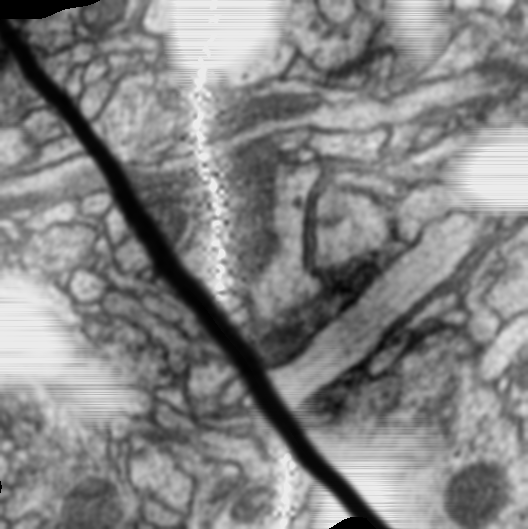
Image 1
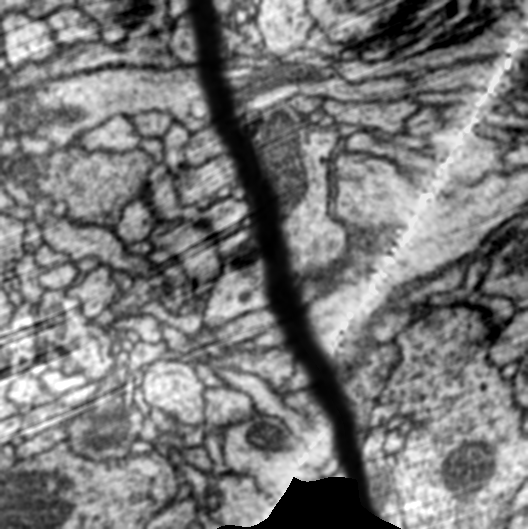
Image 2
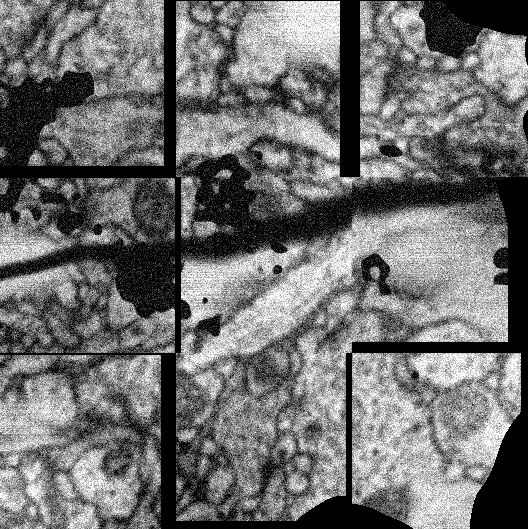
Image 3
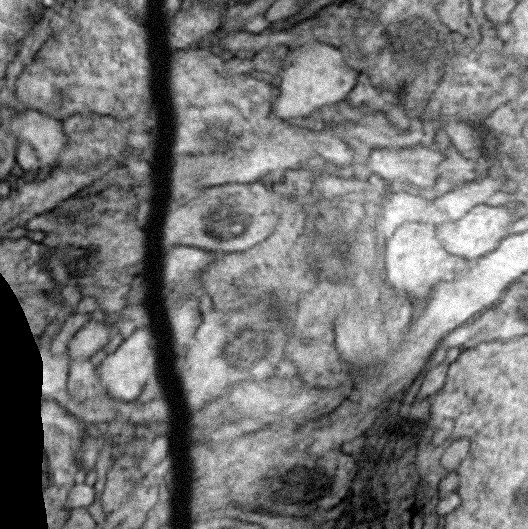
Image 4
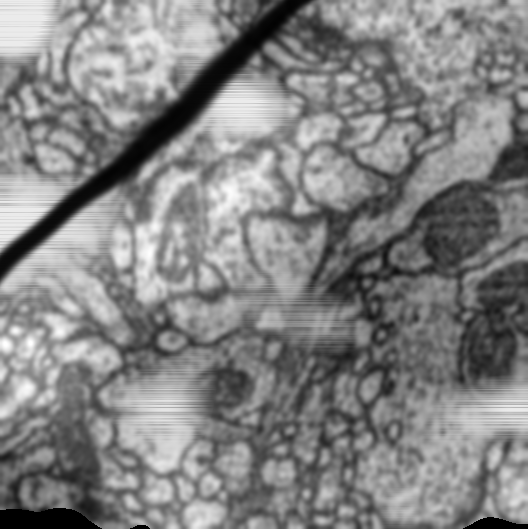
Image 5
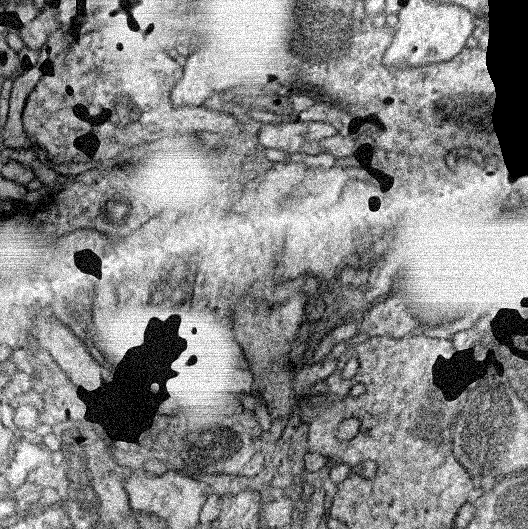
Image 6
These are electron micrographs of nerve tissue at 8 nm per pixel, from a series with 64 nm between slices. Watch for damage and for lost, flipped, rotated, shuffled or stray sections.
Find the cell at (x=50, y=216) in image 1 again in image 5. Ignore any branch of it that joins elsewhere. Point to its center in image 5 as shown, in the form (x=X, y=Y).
(x=49, y=160)

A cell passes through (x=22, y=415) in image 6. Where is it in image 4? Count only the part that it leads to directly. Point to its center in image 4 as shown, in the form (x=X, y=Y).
(x=156, y=452)

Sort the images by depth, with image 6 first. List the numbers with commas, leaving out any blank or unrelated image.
6, 5, 4, 3, 2, 1

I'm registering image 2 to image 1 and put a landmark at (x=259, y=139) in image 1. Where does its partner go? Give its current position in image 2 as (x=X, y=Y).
(x=286, y=99)

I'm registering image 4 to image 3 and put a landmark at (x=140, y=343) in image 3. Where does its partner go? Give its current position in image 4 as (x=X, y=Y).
(x=221, y=428)

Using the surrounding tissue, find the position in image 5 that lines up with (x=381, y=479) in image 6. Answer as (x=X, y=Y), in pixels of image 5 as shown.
(x=407, y=440)

